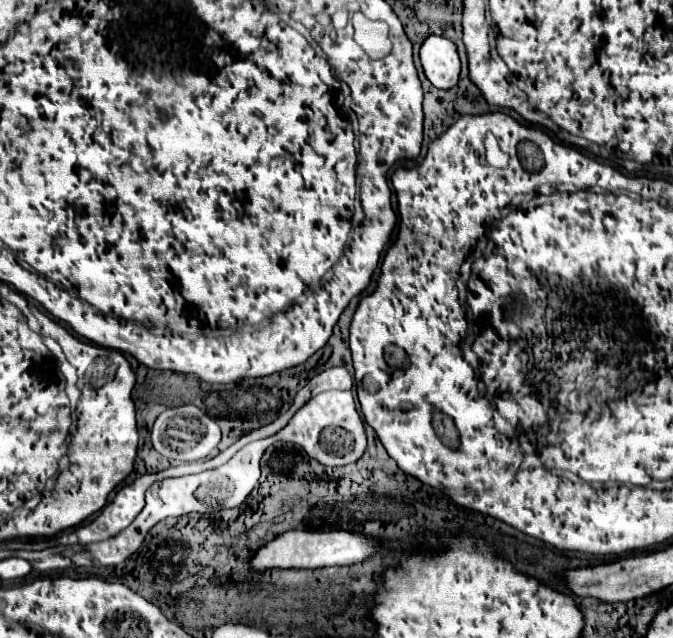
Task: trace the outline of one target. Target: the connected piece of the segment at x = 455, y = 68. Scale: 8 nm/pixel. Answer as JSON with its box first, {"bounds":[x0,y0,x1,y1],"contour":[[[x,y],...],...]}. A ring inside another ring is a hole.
{"bounds":[421,36,461,90],"contour":[[[429,36],[421,46],[421,62],[429,82],[441,90],[449,90],[457,84],[461,72],[461,60],[457,46],[443,36]]]}

